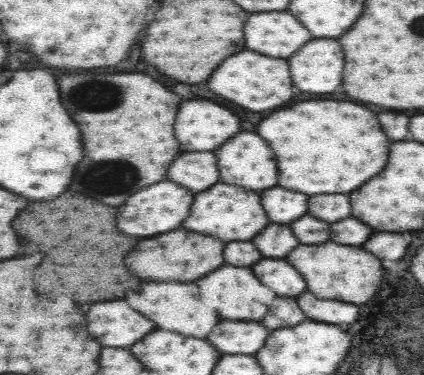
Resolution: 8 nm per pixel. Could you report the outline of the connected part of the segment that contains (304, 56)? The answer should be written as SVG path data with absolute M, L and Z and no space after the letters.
M310 39L286 61L292 85L302 93L332 93L340 85L344 61L334 39Z

